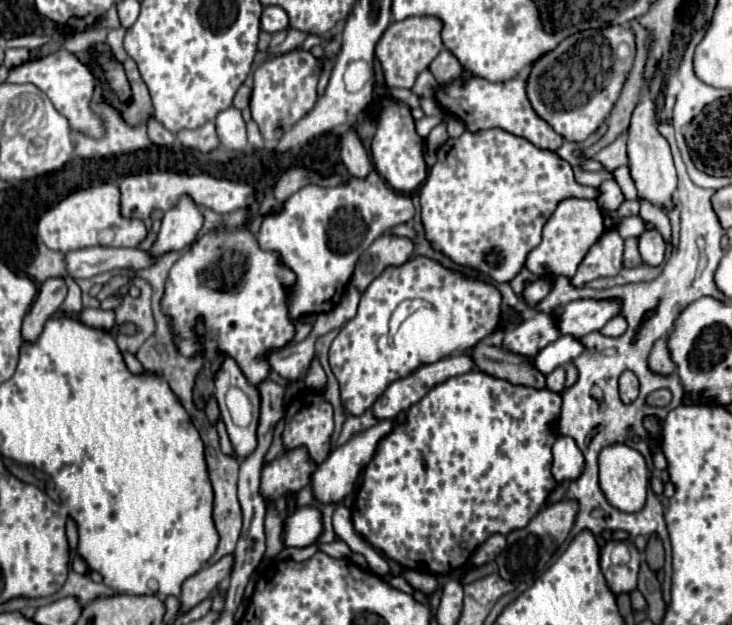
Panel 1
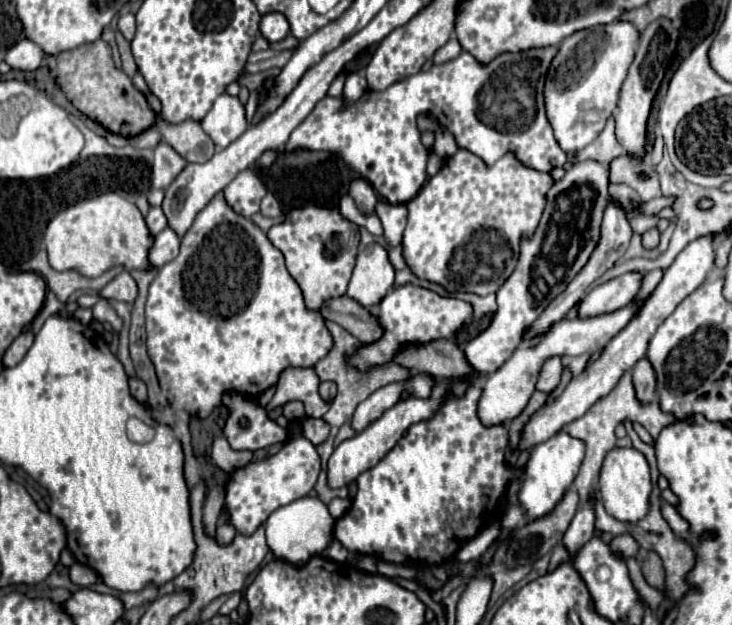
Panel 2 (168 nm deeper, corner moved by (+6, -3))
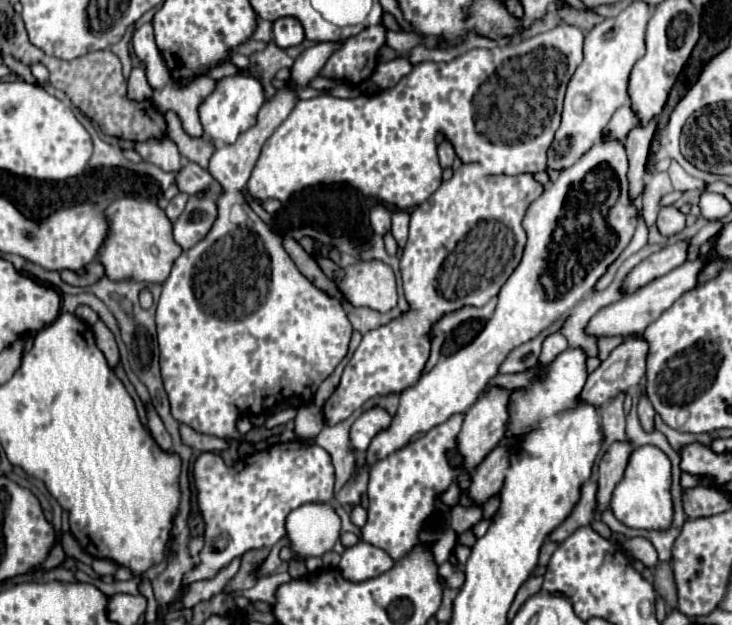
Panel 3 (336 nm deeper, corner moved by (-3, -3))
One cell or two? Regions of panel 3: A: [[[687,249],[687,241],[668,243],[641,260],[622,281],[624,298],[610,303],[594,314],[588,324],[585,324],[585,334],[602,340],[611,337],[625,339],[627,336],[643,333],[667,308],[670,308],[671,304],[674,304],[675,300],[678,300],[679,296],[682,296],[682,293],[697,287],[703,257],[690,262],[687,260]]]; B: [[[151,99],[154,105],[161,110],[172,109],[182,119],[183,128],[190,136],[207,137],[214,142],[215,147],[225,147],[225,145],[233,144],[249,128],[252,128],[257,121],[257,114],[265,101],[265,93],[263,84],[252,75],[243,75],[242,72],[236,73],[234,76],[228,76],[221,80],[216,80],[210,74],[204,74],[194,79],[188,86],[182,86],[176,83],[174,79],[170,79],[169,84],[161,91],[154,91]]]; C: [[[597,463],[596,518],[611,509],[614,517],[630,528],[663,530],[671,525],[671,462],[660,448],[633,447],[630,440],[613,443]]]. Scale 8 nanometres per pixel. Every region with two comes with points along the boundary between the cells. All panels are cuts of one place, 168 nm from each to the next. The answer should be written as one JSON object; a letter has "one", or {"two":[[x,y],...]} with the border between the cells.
{"A":{"two":[[686,258],[681,264],[652,279],[632,293],[625,295]]},"B":{"two":[[219,81],[199,105],[198,118],[205,136]]},"C":{"two":[[633,447],[629,453],[622,477],[611,494],[609,508]]}}

